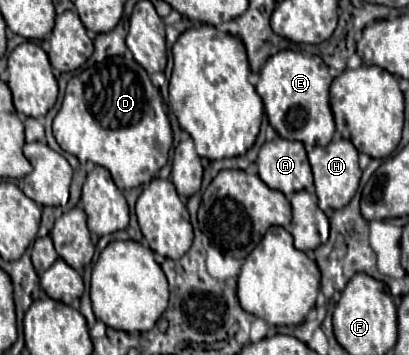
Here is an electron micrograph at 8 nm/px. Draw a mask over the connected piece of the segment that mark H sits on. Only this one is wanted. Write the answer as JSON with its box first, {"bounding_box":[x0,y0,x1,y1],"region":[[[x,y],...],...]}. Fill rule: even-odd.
{"bounding_box":[308,139,362,211],"region":[[[338,139],[326,147],[316,146],[308,153],[308,160],[314,173],[314,185],[316,195],[320,199],[320,209],[326,211],[346,207],[354,197],[362,176],[362,171],[358,167],[358,151],[354,149],[354,145],[350,145],[350,141],[346,139]]]}

